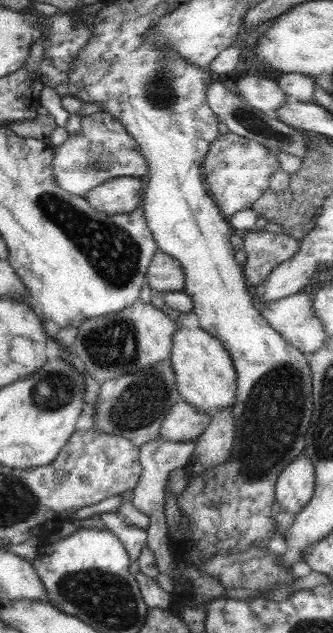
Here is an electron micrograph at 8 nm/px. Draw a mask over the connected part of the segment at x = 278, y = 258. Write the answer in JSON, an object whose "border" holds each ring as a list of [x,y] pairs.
{"border":[[[262,230],[245,234],[242,250],[247,253],[247,262],[242,270],[250,288],[263,283],[275,266],[297,253],[299,246],[300,240],[281,232]]]}

